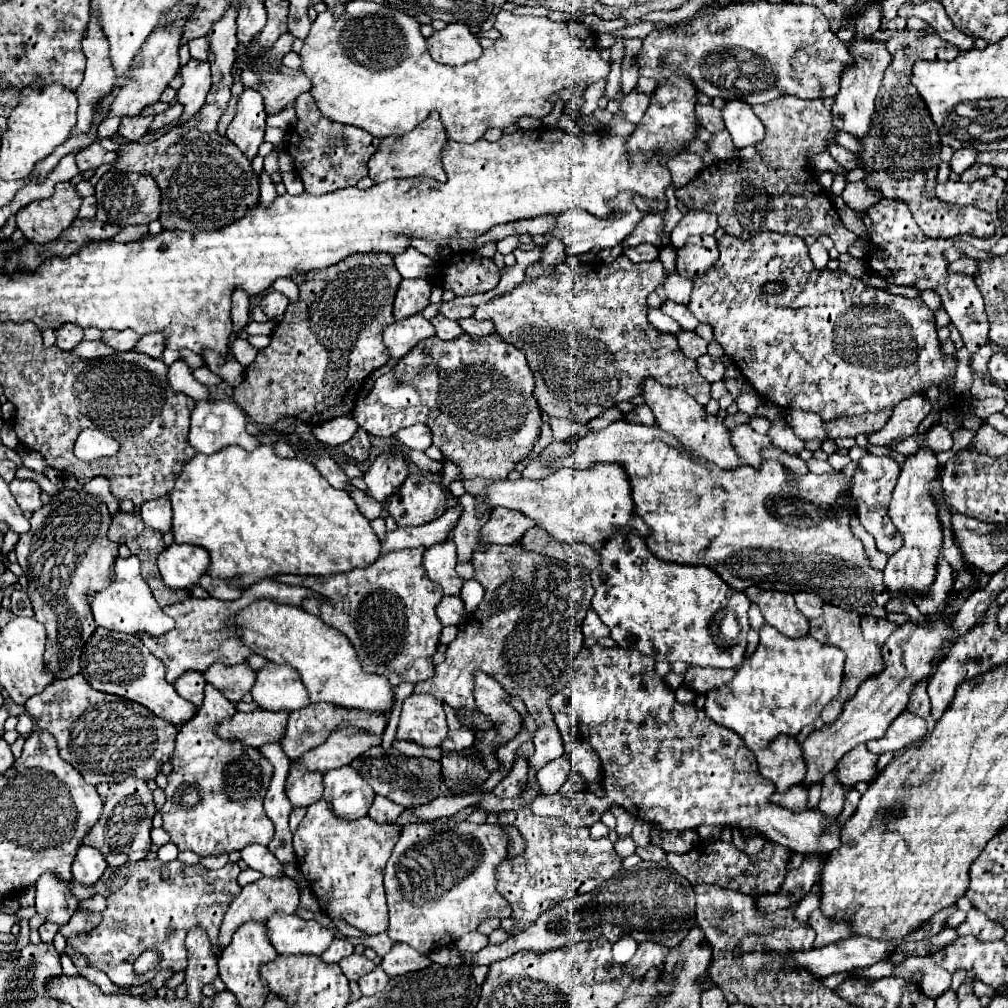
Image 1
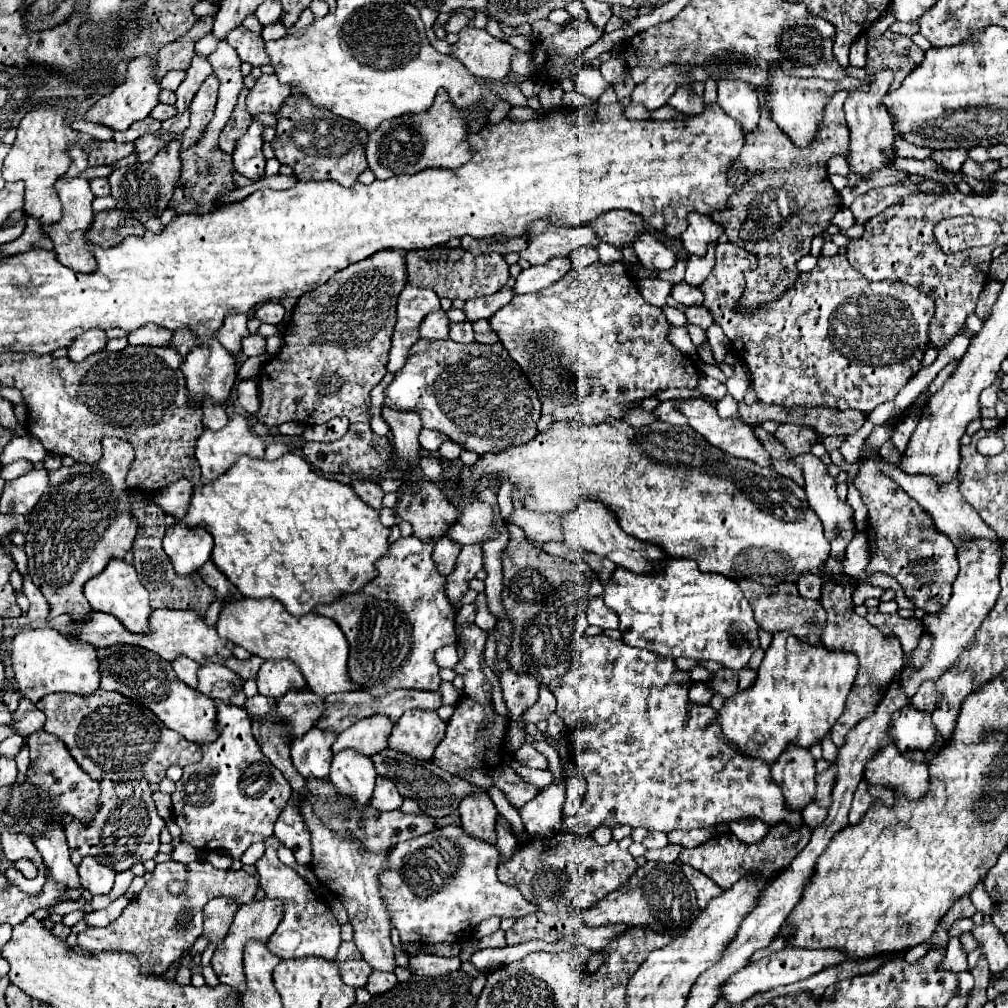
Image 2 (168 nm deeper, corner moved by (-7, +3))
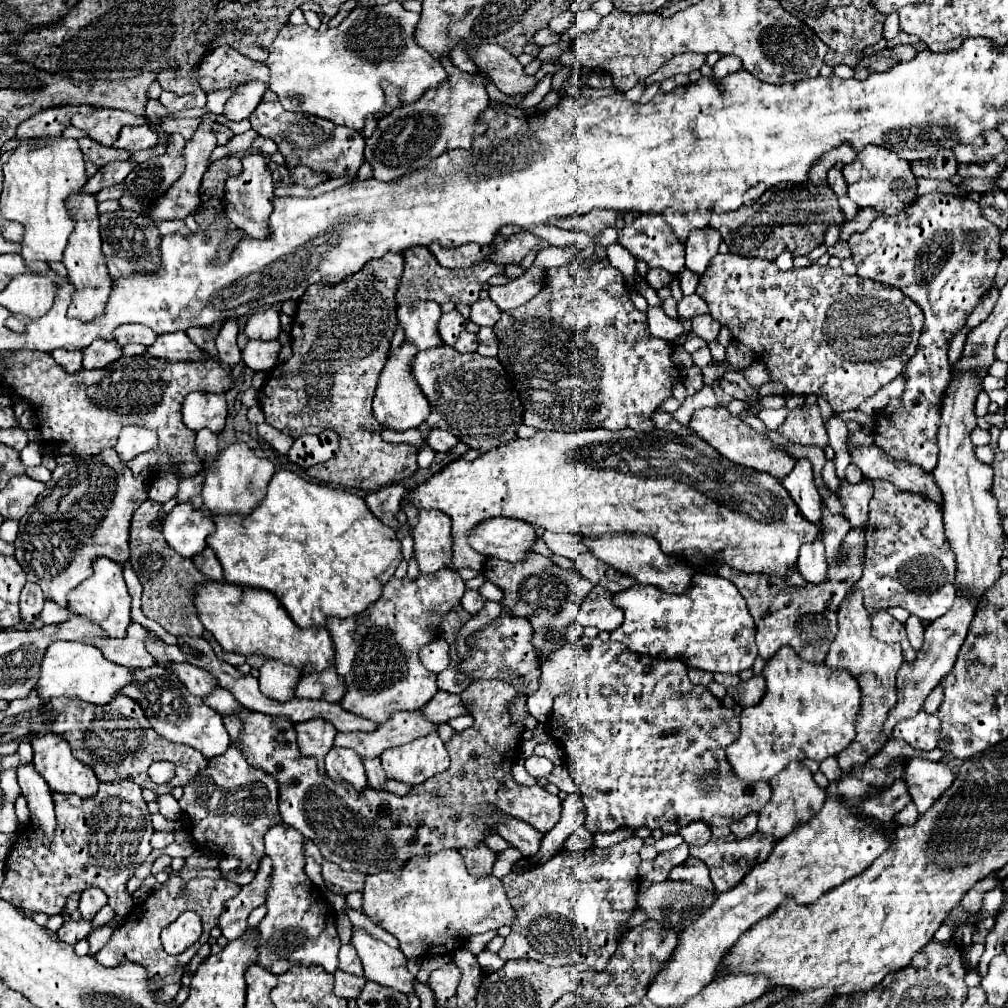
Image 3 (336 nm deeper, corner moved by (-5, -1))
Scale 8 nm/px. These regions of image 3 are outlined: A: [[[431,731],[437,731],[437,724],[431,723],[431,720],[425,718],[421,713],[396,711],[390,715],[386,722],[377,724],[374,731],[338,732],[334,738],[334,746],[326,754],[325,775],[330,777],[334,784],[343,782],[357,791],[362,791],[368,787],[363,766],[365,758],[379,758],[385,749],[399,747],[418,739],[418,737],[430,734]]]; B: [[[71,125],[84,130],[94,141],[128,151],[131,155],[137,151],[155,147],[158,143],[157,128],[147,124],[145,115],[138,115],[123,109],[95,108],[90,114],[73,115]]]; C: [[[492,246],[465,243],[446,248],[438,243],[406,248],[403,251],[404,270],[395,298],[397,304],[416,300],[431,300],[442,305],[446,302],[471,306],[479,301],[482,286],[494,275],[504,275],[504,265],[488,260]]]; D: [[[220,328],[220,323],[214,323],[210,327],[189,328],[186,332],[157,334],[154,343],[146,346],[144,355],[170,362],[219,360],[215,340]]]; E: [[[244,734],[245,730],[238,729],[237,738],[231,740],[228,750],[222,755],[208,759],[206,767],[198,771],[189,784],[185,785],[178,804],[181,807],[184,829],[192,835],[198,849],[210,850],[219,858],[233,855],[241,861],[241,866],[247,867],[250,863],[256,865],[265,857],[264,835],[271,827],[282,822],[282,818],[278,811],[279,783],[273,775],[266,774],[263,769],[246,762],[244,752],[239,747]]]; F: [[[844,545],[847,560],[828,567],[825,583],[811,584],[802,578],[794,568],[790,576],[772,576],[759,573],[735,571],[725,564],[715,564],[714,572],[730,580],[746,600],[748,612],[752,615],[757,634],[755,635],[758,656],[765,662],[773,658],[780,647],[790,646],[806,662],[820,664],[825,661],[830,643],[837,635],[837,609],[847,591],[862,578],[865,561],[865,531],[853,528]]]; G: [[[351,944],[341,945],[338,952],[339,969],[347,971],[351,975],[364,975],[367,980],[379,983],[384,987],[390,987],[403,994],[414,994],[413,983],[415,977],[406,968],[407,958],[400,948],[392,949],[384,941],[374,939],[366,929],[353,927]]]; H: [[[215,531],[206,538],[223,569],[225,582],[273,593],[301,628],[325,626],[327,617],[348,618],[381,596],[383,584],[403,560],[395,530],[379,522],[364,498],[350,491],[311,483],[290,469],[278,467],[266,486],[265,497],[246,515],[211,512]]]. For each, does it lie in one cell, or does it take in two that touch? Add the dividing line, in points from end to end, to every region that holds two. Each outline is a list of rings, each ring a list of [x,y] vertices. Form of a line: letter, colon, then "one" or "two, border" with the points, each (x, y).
A: two, border (334, 746), (344, 746), (353, 749), (363, 759)
B: two, border (146, 124), (124, 126), (112, 143), (113, 145)
C: two, border (428, 248), (429, 252), (443, 266), (447, 267), (469, 267), (480, 260), (487, 260)
D: two, border (185, 332), (196, 345), (209, 357)
E: one
F: one
G: two, border (350, 944), (358, 955), (363, 974)
H: one

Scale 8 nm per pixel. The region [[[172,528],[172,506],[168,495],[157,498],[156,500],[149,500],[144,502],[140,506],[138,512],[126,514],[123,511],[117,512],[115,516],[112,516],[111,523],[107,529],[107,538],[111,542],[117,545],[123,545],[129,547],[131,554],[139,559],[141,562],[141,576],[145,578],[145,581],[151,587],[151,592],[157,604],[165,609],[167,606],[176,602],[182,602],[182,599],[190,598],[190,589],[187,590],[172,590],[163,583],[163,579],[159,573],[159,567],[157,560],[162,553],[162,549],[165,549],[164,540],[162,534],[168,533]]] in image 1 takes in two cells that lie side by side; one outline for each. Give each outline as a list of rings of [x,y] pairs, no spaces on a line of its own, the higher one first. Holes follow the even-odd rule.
[[[168,495],[144,502],[138,510],[143,524],[149,529],[158,530],[162,534],[172,528],[172,506]]]
[[[119,511],[115,514],[115,516],[112,516],[110,526],[107,529],[107,538],[117,545],[125,544],[125,546],[129,547],[129,550],[131,550],[131,554],[139,559],[141,562],[141,576],[145,578],[145,581],[151,587],[153,597],[155,597],[157,604],[159,604],[162,609],[165,609],[167,606],[171,606],[173,603],[182,602],[182,599],[190,598],[190,589],[172,590],[163,583],[157,563],[159,555],[162,553],[162,549],[166,548],[162,538],[162,532],[149,529],[145,526],[139,512],[136,511],[131,515],[126,514],[123,511]]]

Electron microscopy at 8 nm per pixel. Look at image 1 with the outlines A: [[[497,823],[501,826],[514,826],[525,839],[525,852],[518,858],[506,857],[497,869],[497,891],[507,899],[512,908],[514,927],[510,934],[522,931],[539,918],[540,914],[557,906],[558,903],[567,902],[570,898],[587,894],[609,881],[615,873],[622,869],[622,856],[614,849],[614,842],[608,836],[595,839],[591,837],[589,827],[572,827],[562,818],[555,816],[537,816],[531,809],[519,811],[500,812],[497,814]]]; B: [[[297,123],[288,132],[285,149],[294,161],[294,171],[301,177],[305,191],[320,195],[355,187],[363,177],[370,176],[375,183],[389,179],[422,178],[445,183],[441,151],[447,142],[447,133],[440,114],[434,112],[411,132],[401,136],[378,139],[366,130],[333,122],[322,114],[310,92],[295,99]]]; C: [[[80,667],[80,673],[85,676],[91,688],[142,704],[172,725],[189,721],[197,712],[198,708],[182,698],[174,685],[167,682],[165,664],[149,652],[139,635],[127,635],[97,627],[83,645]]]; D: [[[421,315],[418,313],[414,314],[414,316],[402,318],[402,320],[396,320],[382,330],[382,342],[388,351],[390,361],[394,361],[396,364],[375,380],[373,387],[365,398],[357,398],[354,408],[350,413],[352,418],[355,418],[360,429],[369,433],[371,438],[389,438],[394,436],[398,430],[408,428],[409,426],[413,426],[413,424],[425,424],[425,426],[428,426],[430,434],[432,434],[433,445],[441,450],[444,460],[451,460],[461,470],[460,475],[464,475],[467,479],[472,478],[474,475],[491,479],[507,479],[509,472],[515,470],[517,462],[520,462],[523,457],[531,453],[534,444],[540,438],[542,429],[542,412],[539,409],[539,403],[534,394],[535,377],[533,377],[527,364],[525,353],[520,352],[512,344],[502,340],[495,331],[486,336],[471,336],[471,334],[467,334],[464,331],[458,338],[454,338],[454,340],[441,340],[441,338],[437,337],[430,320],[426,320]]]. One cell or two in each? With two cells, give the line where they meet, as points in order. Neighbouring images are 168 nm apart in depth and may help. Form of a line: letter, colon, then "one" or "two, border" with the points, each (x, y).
A: one
B: two, border (380, 139), (376, 152), (368, 160), (368, 175)
C: one
D: two, border (435, 335), (433, 334), (421, 339), (396, 363)

